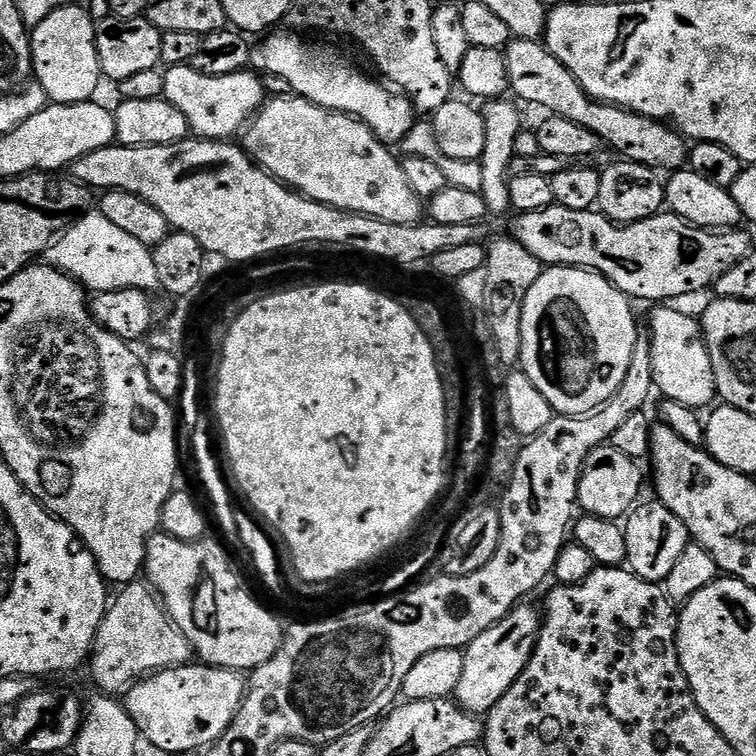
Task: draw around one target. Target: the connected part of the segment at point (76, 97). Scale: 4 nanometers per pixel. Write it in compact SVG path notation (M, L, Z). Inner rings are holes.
M70 2L54 10L50 18L42 18L42 22L31 29L32 75L51 103L77 104L95 97L102 81L96 49L96 26L97 21L88 13L87 7L80 5L79 8L76 2Z

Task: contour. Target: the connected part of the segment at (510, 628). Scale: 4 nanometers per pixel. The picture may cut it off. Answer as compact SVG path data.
M521 602L510 614L506 614L506 618L502 618L502 622L490 626L490 630L482 630L482 634L478 634L478 638L463 649L462 678L458 678L454 693L454 699L461 708L473 714L487 714L502 698L502 694L514 686L536 649L541 619L539 607L531 608L528 602Z

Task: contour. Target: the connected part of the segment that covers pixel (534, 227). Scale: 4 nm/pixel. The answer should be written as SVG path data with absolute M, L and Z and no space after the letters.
M555 203L546 210L519 213L515 219L510 229L511 235L519 244L526 246L526 250L530 250L541 265L586 268L590 272L598 272L619 292L636 302L676 302L679 296L692 296L703 288L711 289L717 278L726 274L730 266L742 262L742 258L746 258L746 254L754 248L744 230L728 230L721 234L716 230L696 228L681 216L671 214L657 214L633 224L615 224L598 210L566 210Z

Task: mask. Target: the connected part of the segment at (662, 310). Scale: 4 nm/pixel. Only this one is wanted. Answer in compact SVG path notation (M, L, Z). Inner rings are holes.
M676 306L653 308L656 309L648 320L646 332L652 342L655 391L659 395L661 392L664 400L682 402L682 406L690 406L697 410L707 409L713 403L711 400L717 399L718 393L714 366L704 341L704 331L700 329L699 319L695 315L692 317L679 312Z

